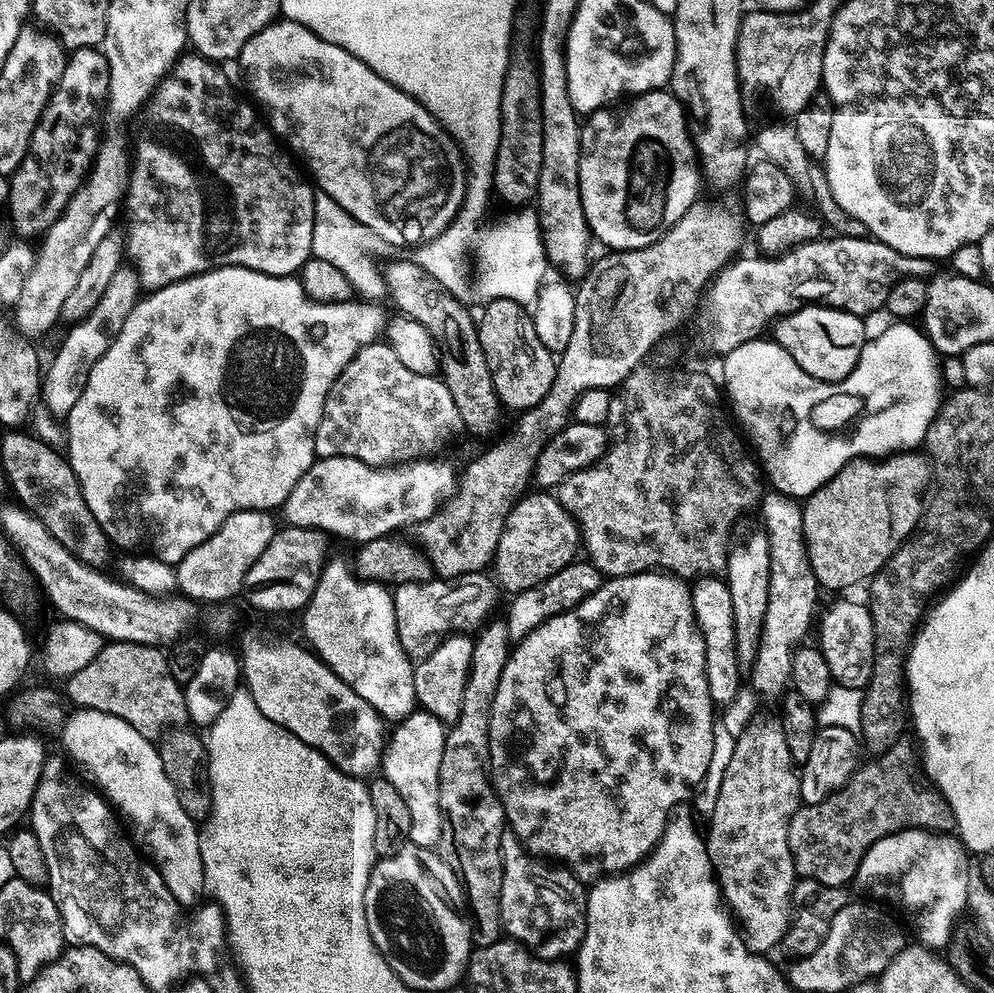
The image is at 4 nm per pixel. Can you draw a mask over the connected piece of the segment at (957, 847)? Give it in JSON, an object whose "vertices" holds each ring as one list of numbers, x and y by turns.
{"vertices":[[903,828,900,832,874,842,874,846,866,850,856,871,854,884,855,887,860,887,862,891,869,892,880,900,889,900,890,903,897,904,912,919,912,924,916,927,915,939,923,947,944,950,954,939,954,933,957,931,956,919,962,914,965,915,968,907,966,902,966,874,970,867,968,859,970,859,968,849,955,835,923,832,920,828]]}

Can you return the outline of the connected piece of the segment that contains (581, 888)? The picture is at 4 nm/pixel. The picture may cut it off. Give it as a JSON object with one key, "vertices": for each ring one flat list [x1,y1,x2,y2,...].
{"vertices":[[505,834,502,838,502,850,504,873,500,922,503,931,525,946,535,946,536,956,543,960,571,957,579,949,586,934,588,897,585,885,567,868,533,858,511,834]]}

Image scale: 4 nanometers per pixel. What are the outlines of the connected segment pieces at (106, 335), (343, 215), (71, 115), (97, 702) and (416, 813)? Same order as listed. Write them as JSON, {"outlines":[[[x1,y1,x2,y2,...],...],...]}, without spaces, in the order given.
{"outlines":[[[123,264,112,275,98,304,94,306,85,319,71,325,70,332,65,336,56,356,49,368,42,376,42,400,46,402,48,409,55,417,64,418,70,410,74,410,78,398,82,398,82,390,86,390,88,375,98,358,108,349,110,340,116,336,122,328,123,322,129,317,130,310,140,297,140,276,135,267]],[[314,191,314,238,312,239,312,256,322,262,331,262,338,266,346,278,350,278,353,289,360,292,365,301,380,302,385,299,386,289,381,271,372,262,372,256,368,253,368,239,370,233,367,228,363,228,354,217,342,210,330,194]],[[78,48,67,57,62,70,62,84,58,81,52,92,52,97,40,115,36,127,40,132,33,130,32,135,36,138,36,156,29,152,24,155,22,162,16,167,10,177,12,185,8,188,8,212,12,215,12,224,16,227,16,236,20,238,39,237,46,233,48,228,64,213,69,200,81,187,86,173,92,164,98,145,96,128,92,125,92,111,96,103,103,101,108,95,108,62,104,53,96,48]],[[109,641,89,665,68,677,64,687,65,697,68,700,70,698,75,707,94,709,122,718,123,721,129,722,130,726,134,726,138,734,153,742,166,736,168,731,181,729,189,723,183,685,180,685,170,672,168,656,157,645]],[[417,710,391,729,384,746,382,774,402,794,410,809,410,841,417,849,435,849,442,838,444,812,440,809,440,767,446,726,434,714]]]}

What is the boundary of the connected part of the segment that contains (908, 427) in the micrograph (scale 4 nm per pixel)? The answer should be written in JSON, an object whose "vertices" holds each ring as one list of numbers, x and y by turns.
{"vertices":[[892,322,885,332,878,333,873,340,871,337,864,345,856,369,836,384,806,374,806,370,802,370,802,366,798,366,798,362,771,338,751,340,723,357,722,388,727,403,754,449,767,483,771,487,773,484,777,493,807,498,852,460,883,458,923,445,924,436,942,403,940,368,936,365,936,349,914,325,912,322]]}

